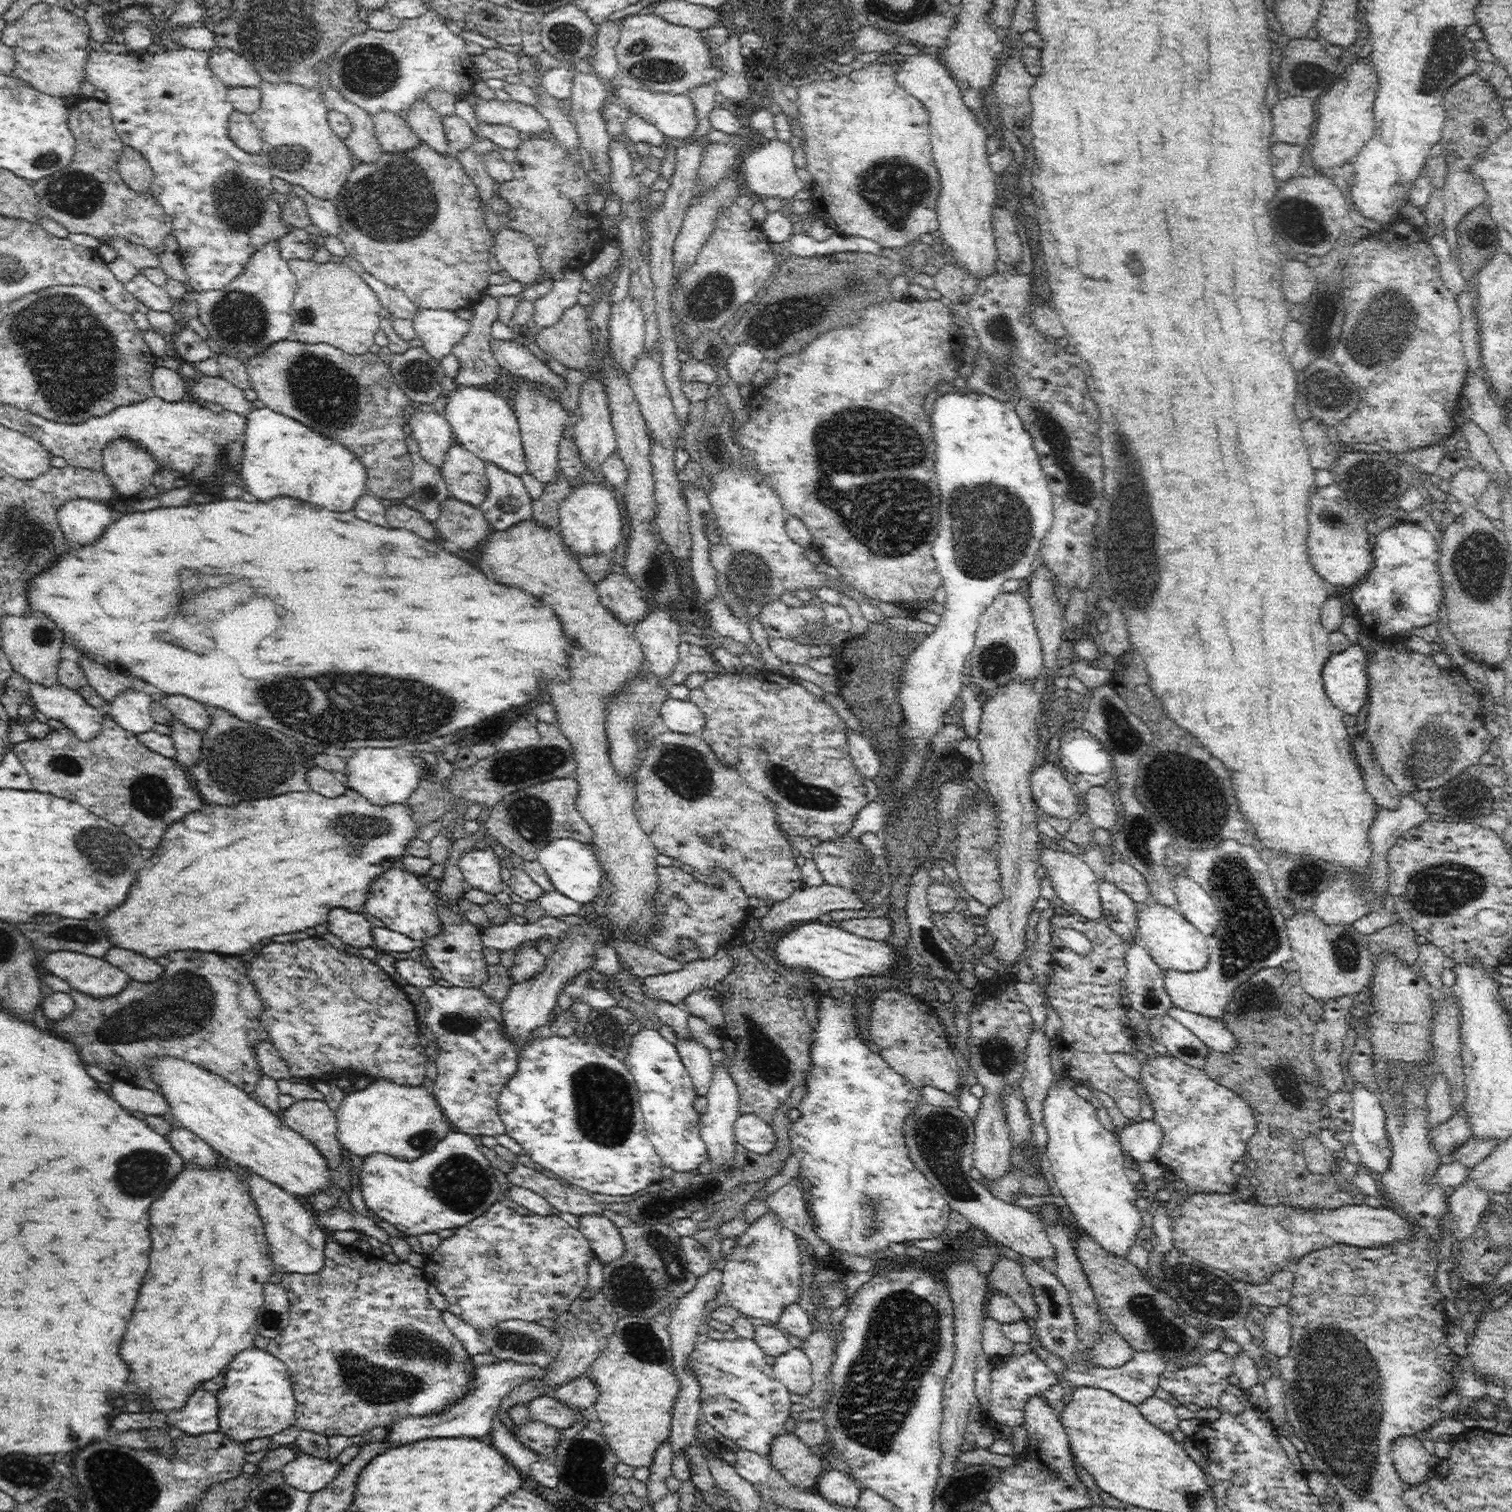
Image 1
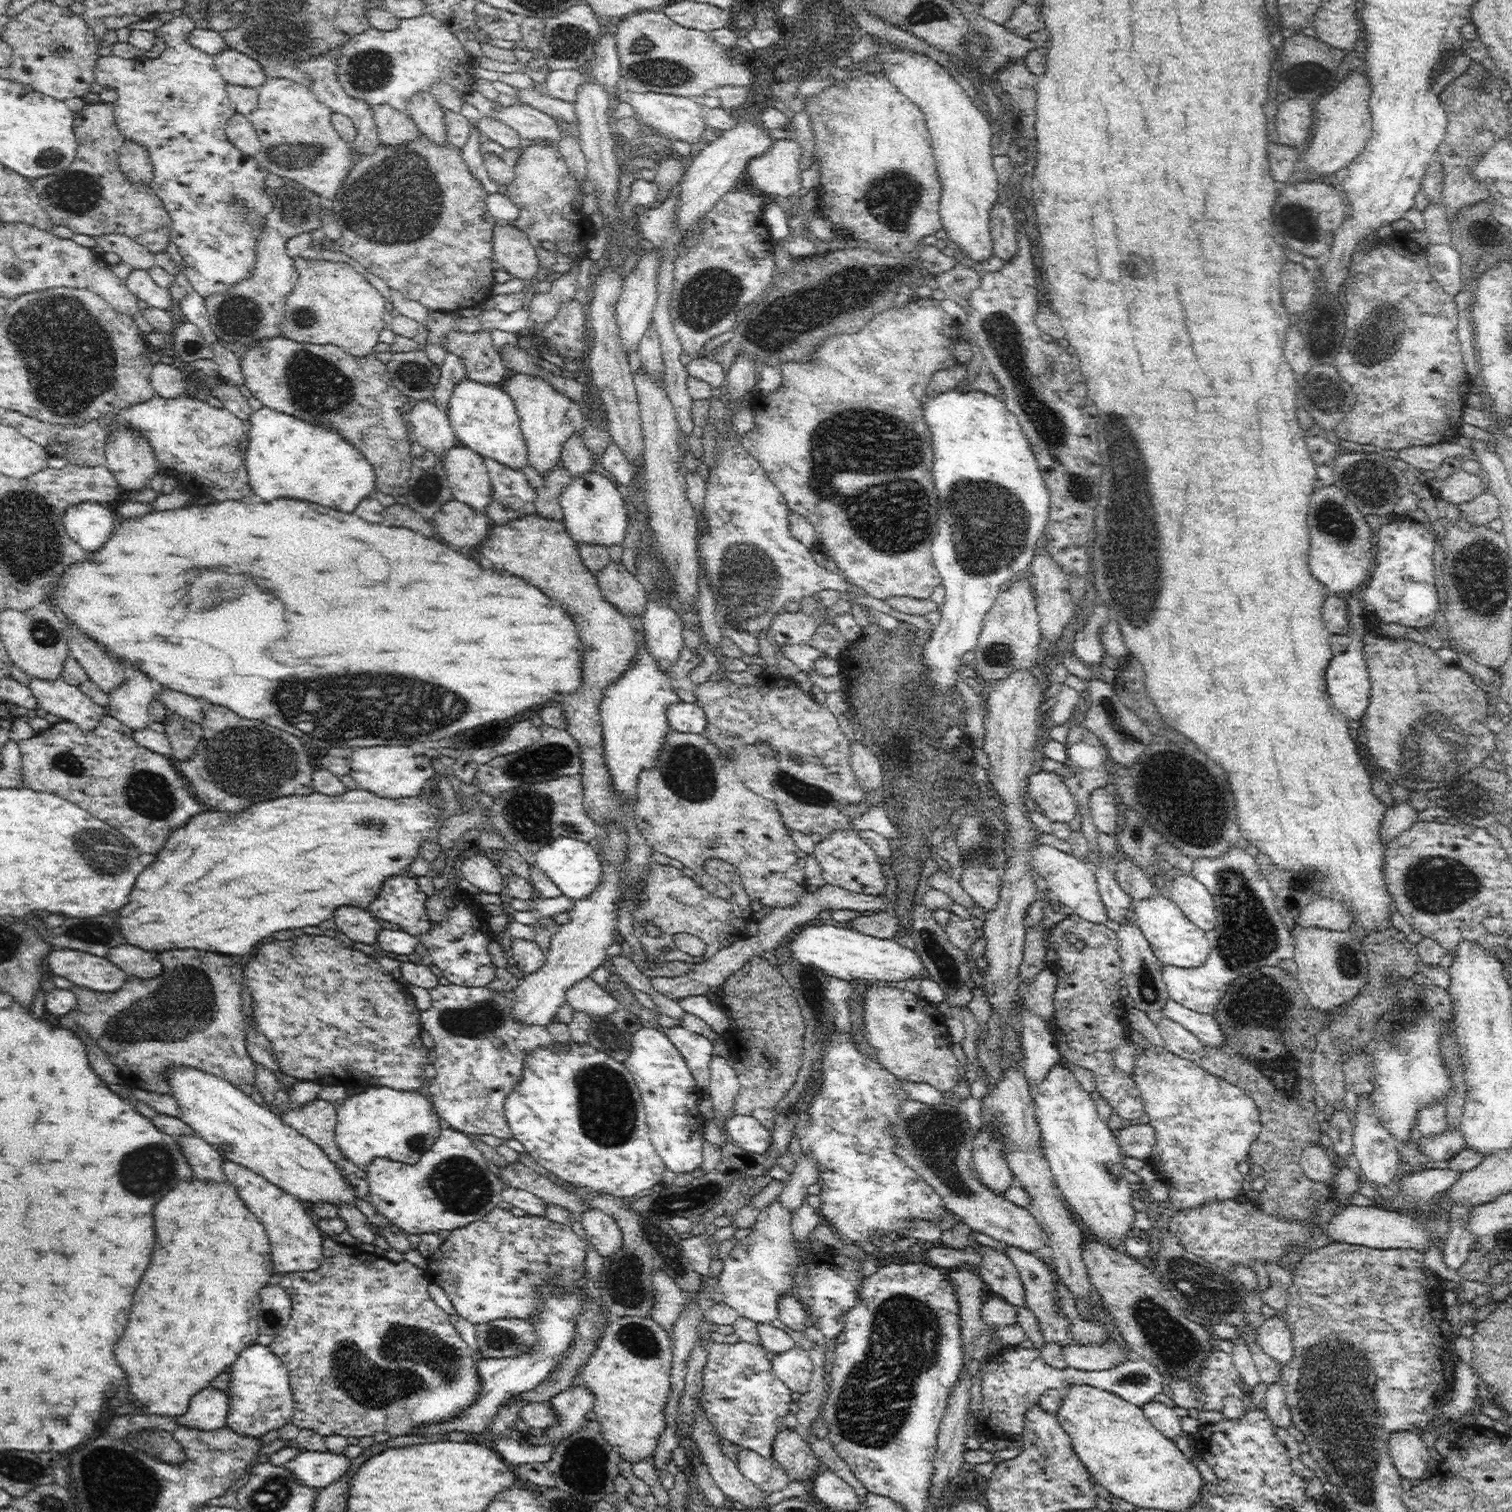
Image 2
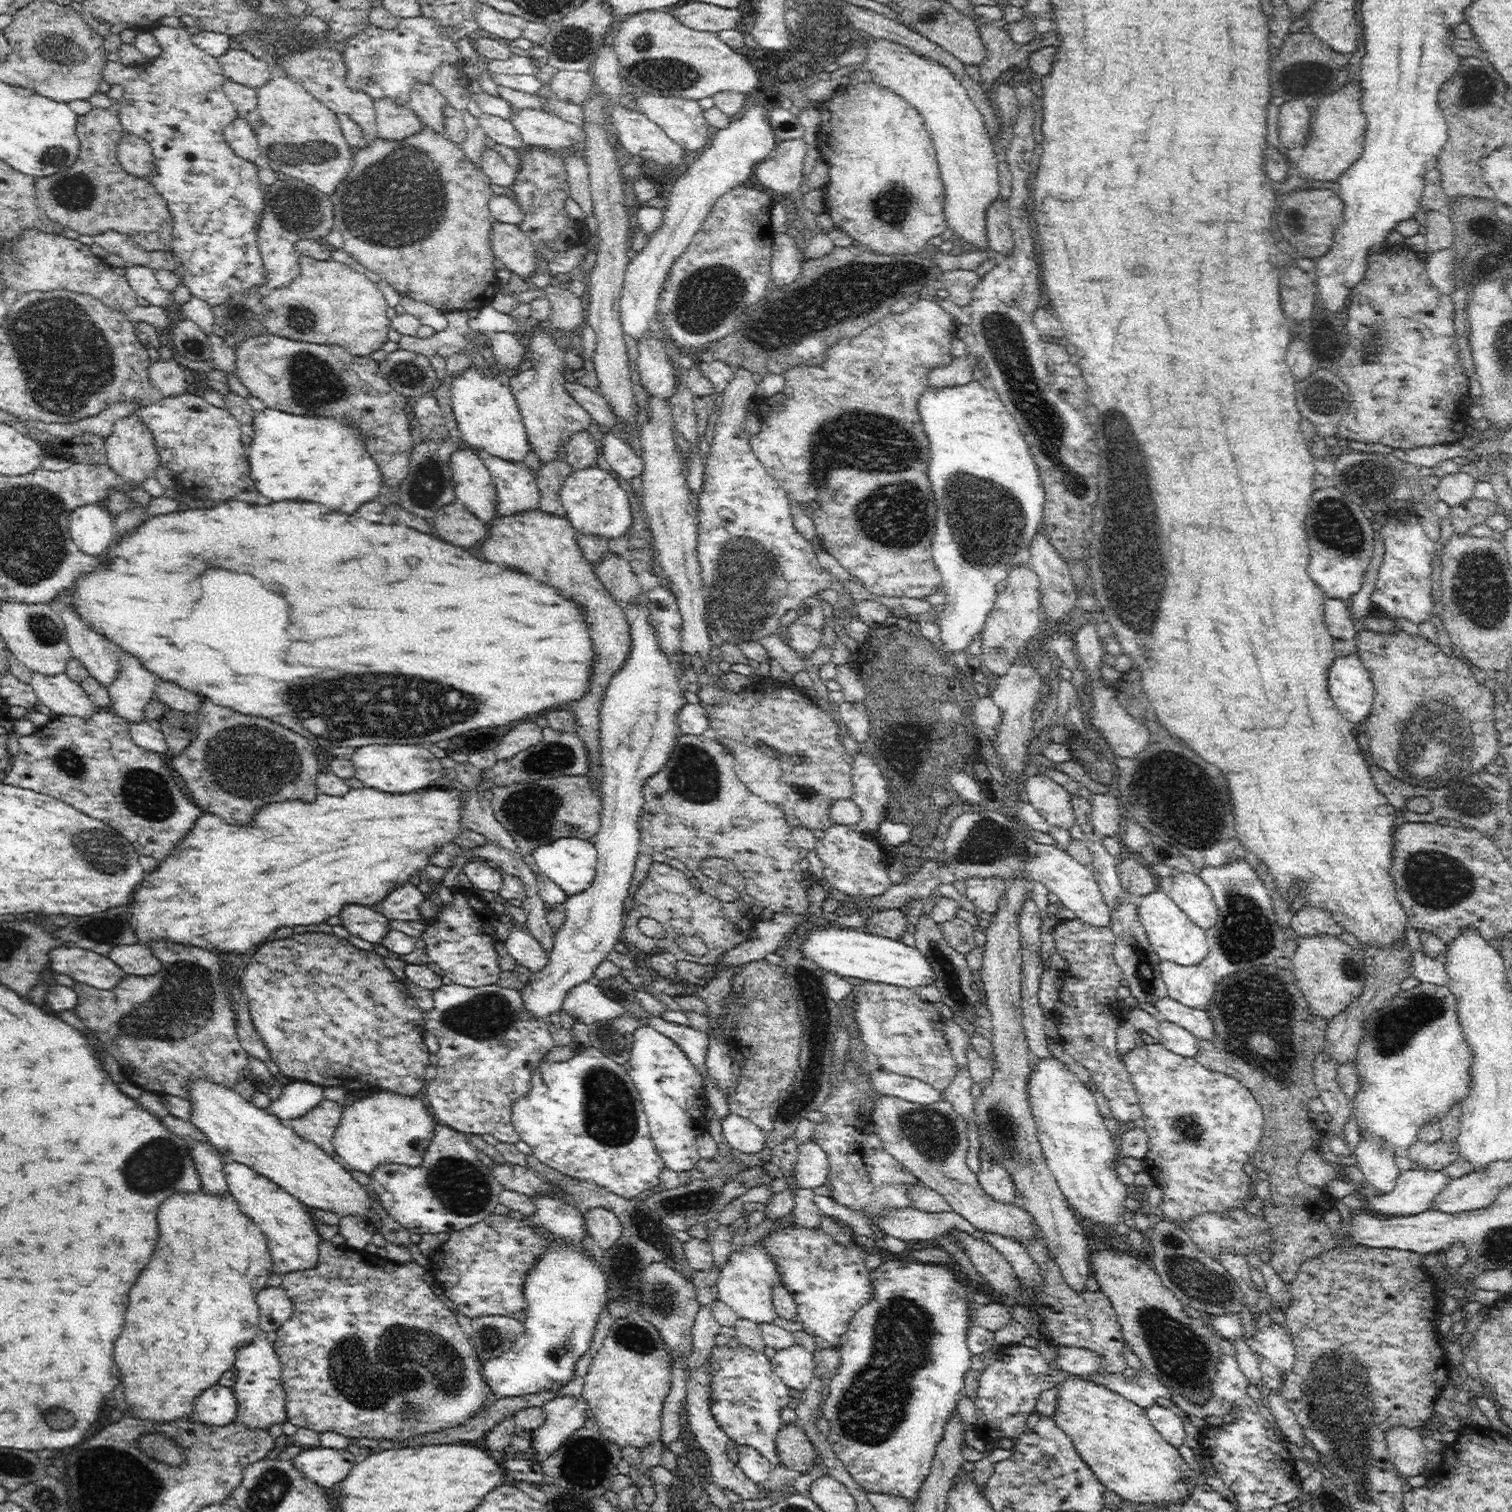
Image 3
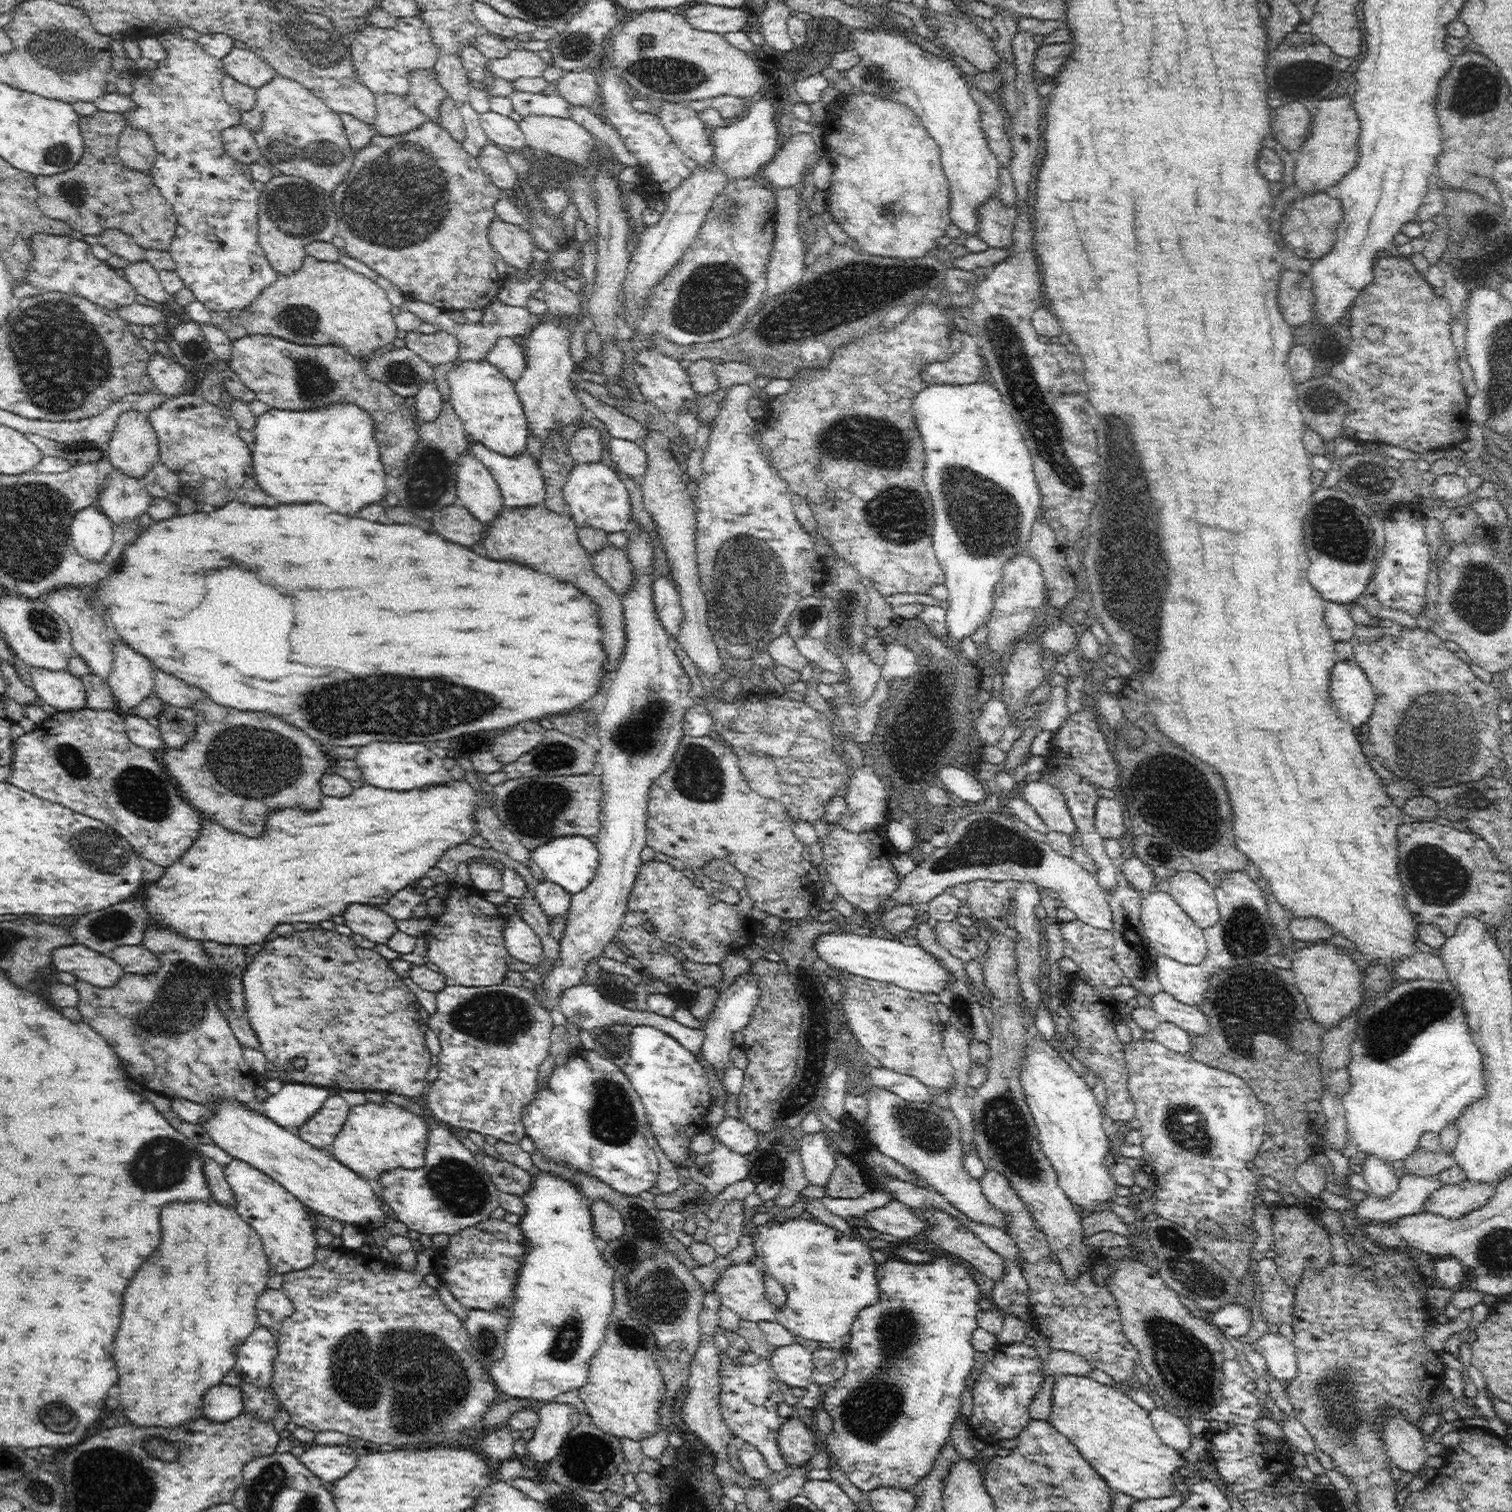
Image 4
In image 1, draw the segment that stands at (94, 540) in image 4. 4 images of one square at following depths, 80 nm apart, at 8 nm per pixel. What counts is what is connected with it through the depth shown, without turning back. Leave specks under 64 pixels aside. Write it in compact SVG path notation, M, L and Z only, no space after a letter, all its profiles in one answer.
M74 498L58 508L56 518L68 544L78 546L78 542L90 542L94 534L102 534L102 526L112 522L112 508L107 502Z

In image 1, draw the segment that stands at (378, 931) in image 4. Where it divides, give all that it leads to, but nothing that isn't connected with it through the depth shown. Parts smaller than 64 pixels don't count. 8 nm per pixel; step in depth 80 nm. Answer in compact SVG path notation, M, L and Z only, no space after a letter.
M336 908L330 912L326 922L329 924L329 932L338 936L342 942L359 949L374 946L373 927L363 912L354 913L348 909Z

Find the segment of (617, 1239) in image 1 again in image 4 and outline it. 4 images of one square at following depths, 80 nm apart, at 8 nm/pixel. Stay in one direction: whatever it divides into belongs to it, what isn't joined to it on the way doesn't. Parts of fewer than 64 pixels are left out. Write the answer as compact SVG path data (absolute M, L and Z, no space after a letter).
M595 1200L590 1204L590 1213L592 1213L594 1233L602 1245L624 1234L625 1224L620 1211L606 1201Z

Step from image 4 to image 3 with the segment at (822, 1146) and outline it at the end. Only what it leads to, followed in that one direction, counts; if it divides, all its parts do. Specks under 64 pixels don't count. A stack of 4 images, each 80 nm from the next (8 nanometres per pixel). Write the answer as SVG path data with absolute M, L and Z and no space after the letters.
M806 1141L799 1147L798 1162L793 1174L793 1192L798 1189L818 1188L827 1183L826 1155L816 1145L807 1145Z

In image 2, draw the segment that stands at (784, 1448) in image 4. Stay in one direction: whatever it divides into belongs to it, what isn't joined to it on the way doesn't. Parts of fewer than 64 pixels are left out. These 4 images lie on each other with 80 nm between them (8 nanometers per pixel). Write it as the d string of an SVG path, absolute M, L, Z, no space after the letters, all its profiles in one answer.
M784 1428L775 1436L772 1458L775 1466L783 1468L790 1480L814 1480L823 1468L809 1441L796 1429Z

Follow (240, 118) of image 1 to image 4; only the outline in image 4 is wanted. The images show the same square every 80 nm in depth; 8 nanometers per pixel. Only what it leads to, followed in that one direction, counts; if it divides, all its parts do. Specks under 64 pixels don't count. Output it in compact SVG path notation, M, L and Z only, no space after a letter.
M242 124L226 128L222 140L226 152L245 164L256 163L261 155L257 141Z

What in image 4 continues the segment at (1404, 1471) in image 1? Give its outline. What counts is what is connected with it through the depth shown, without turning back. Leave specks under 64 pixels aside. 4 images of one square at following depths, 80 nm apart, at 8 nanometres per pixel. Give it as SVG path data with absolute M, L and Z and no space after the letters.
M1390 1417L1381 1436L1385 1454L1393 1465L1402 1471L1411 1472L1423 1467L1428 1456L1424 1445L1427 1438L1418 1424L1410 1423L1402 1417Z

